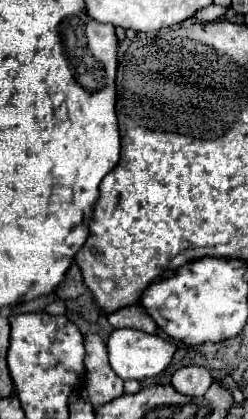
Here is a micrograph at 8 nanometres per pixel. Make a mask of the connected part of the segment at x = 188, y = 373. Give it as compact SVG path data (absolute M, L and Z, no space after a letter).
M184 366L174 372L172 386L186 396L202 396L212 384L212 376L202 366Z

